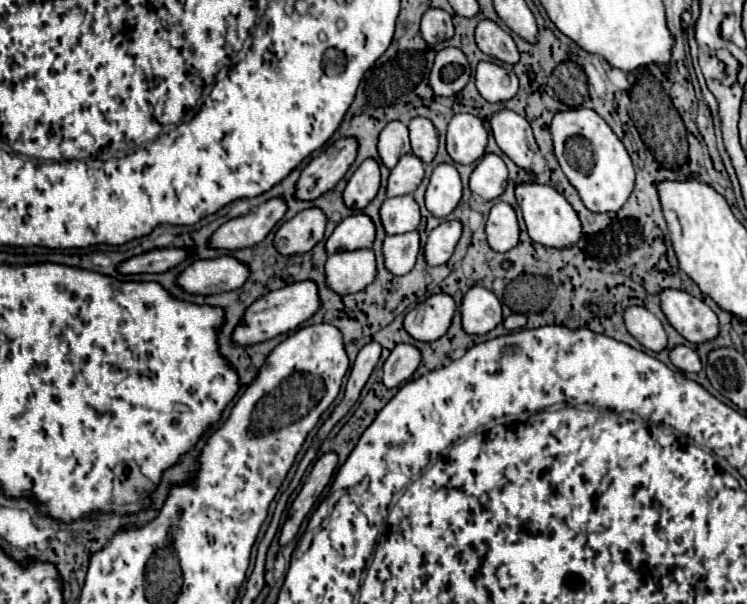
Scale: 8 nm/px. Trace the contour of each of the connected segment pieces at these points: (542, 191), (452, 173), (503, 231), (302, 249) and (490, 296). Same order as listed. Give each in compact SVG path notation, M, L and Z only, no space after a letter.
M529 183L529 185L519 185L515 189L515 193L517 193L517 203L523 211L523 219L525 219L529 237L535 243L541 243L545 247L555 247L555 249L569 249L569 247L577 245L577 241L583 237L583 227L581 227L579 215L571 207L571 203L553 187Z
M441 163L435 167L425 193L427 209L437 217L447 217L461 201L461 193L463 183L457 169L449 163Z
M499 201L497 205L493 205L487 217L485 233L487 233L487 241L491 249L495 251L509 251L517 247L519 245L519 221L517 221L515 209L505 201Z
M309 207L285 221L277 235L275 247L283 255L301 255L311 251L325 235L327 217L319 207Z
M471 287L461 305L463 329L467 333L489 333L499 323L503 323L503 309L493 291L483 287Z

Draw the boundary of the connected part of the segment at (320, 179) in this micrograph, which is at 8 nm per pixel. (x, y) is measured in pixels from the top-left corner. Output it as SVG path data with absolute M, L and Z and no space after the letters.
M343 137L329 145L303 169L297 181L297 197L317 199L321 193L333 189L355 161L357 151L359 143L355 141L355 137Z

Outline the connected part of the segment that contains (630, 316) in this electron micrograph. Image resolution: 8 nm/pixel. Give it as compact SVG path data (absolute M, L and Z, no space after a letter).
M629 307L625 311L627 331L649 351L663 351L667 347L667 333L661 321L645 307Z

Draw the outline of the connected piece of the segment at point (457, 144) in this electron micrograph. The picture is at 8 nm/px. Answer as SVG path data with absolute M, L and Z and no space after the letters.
M457 113L447 129L447 153L457 163L475 163L485 155L487 137L487 129L479 117Z

